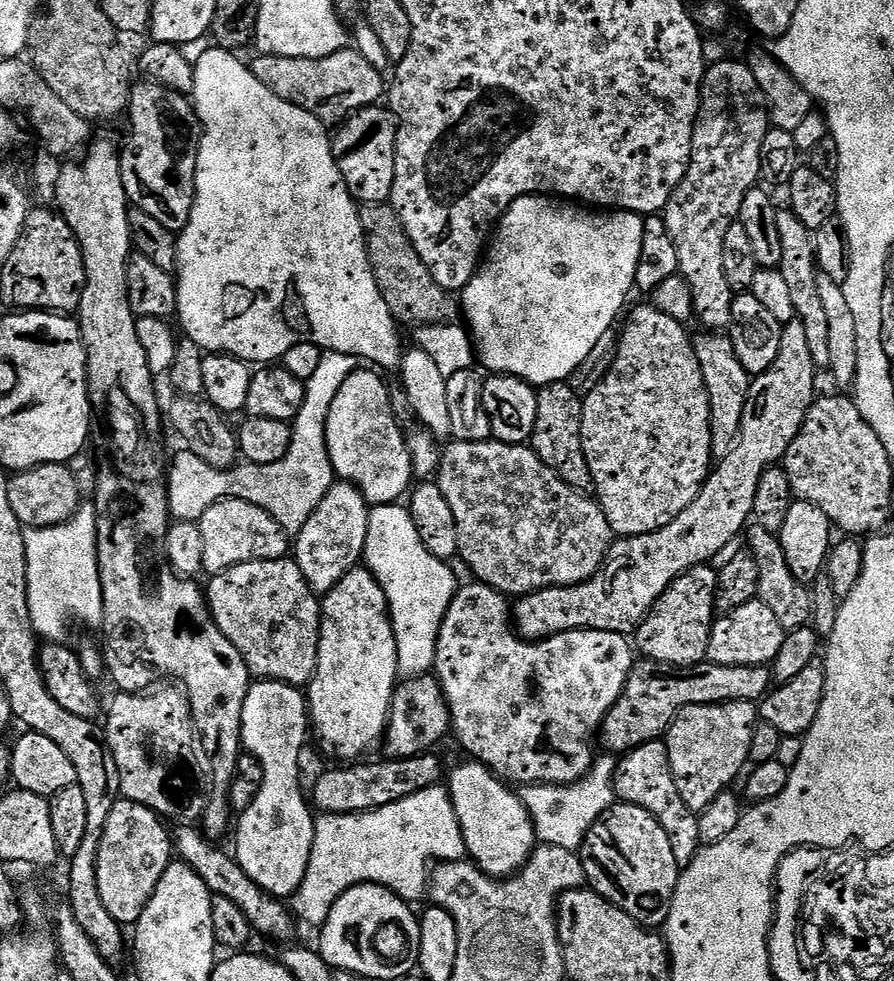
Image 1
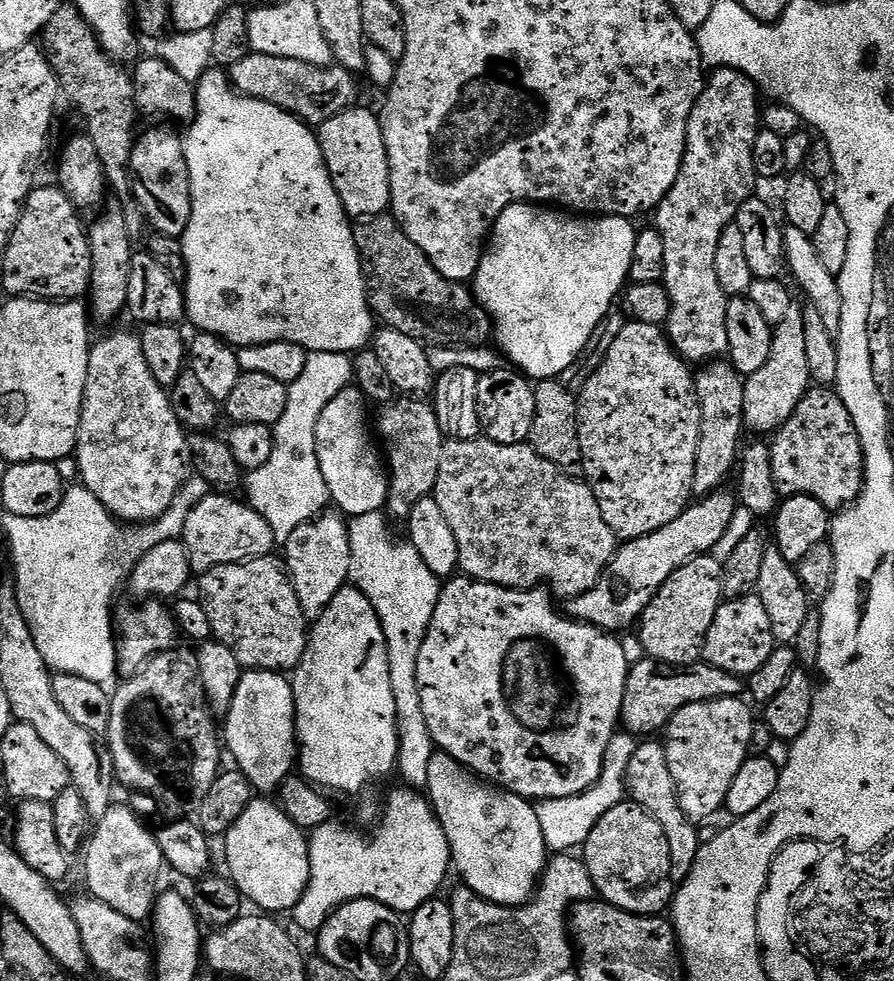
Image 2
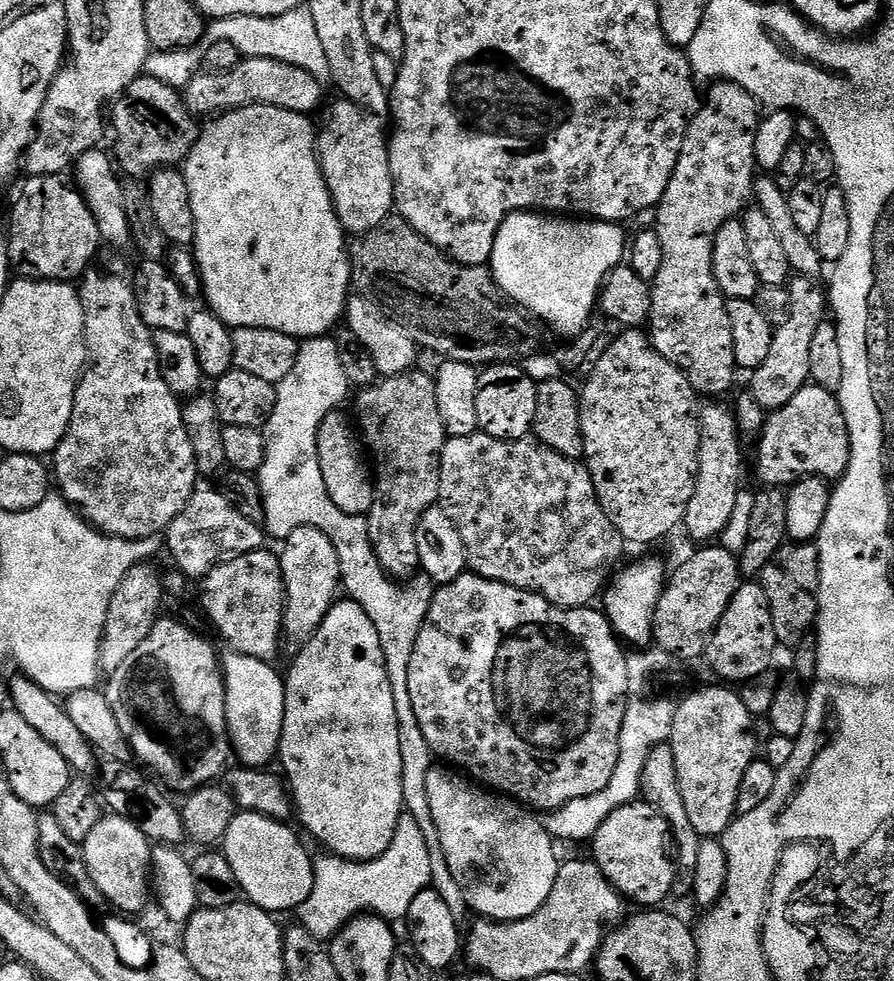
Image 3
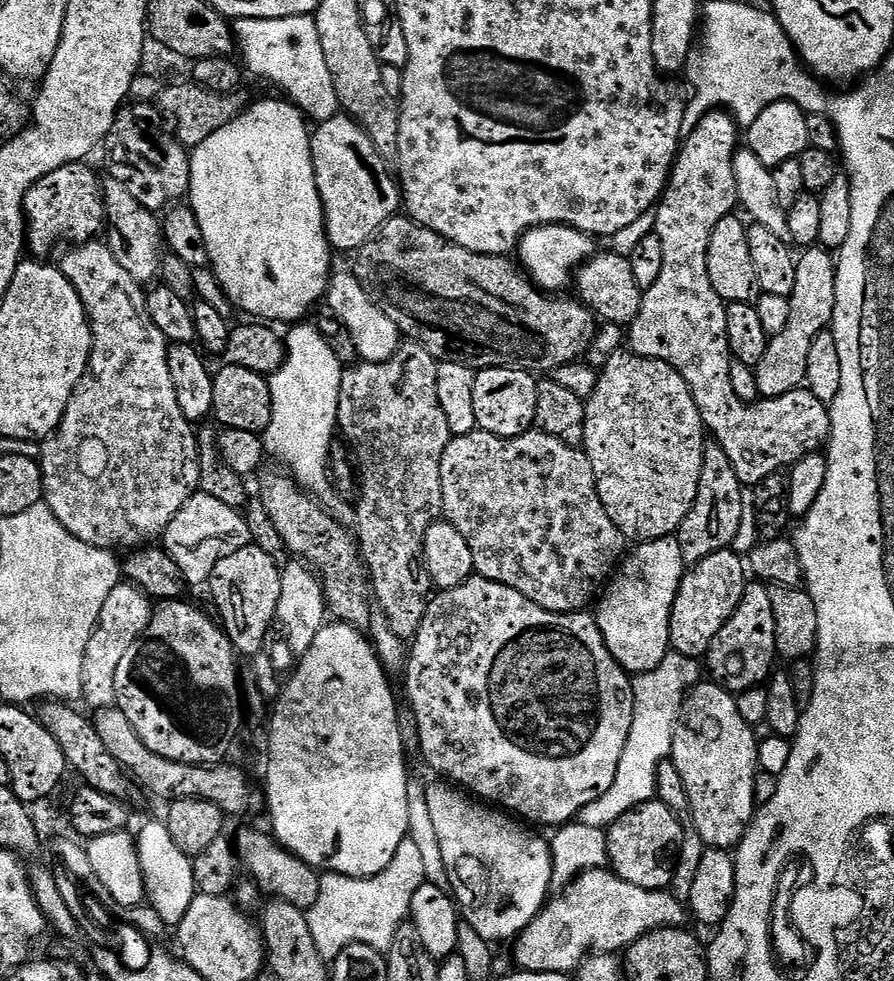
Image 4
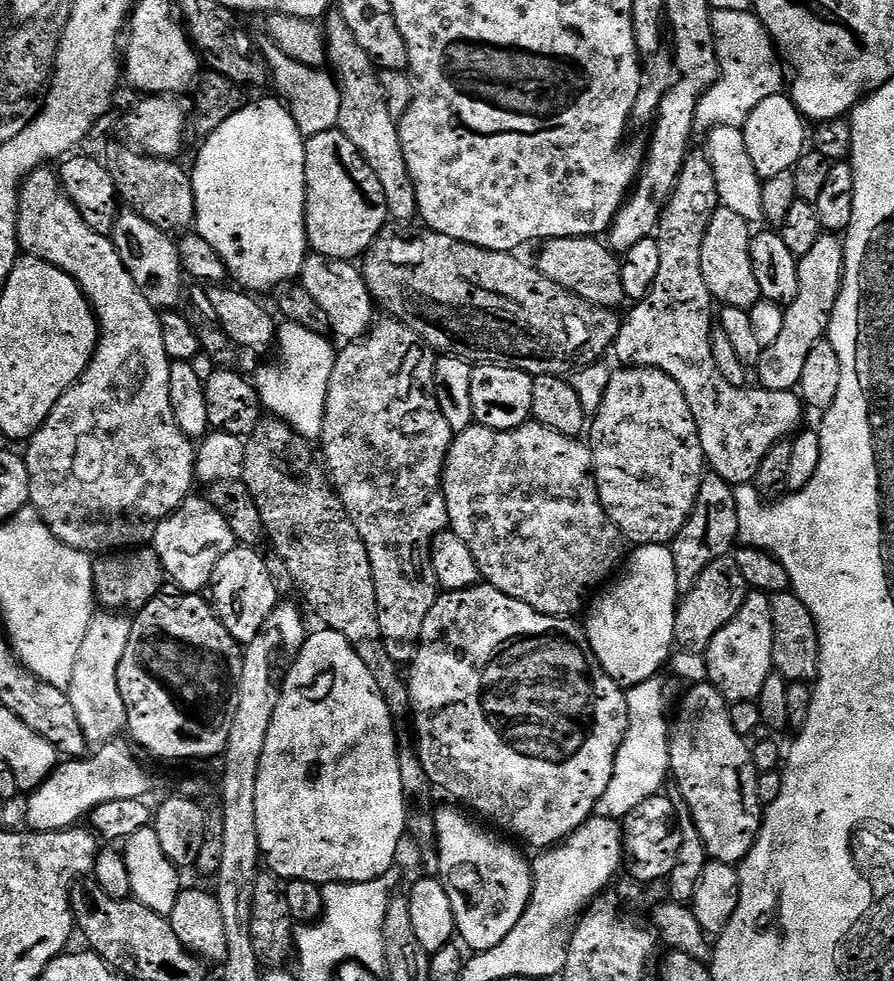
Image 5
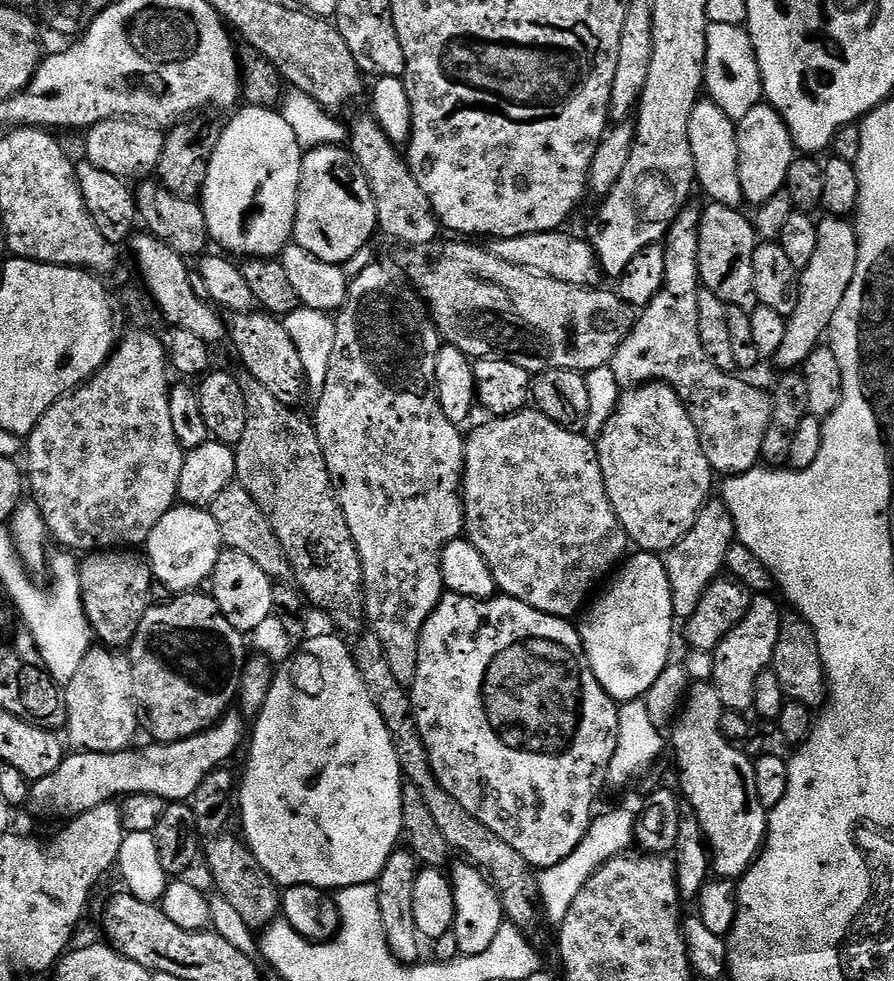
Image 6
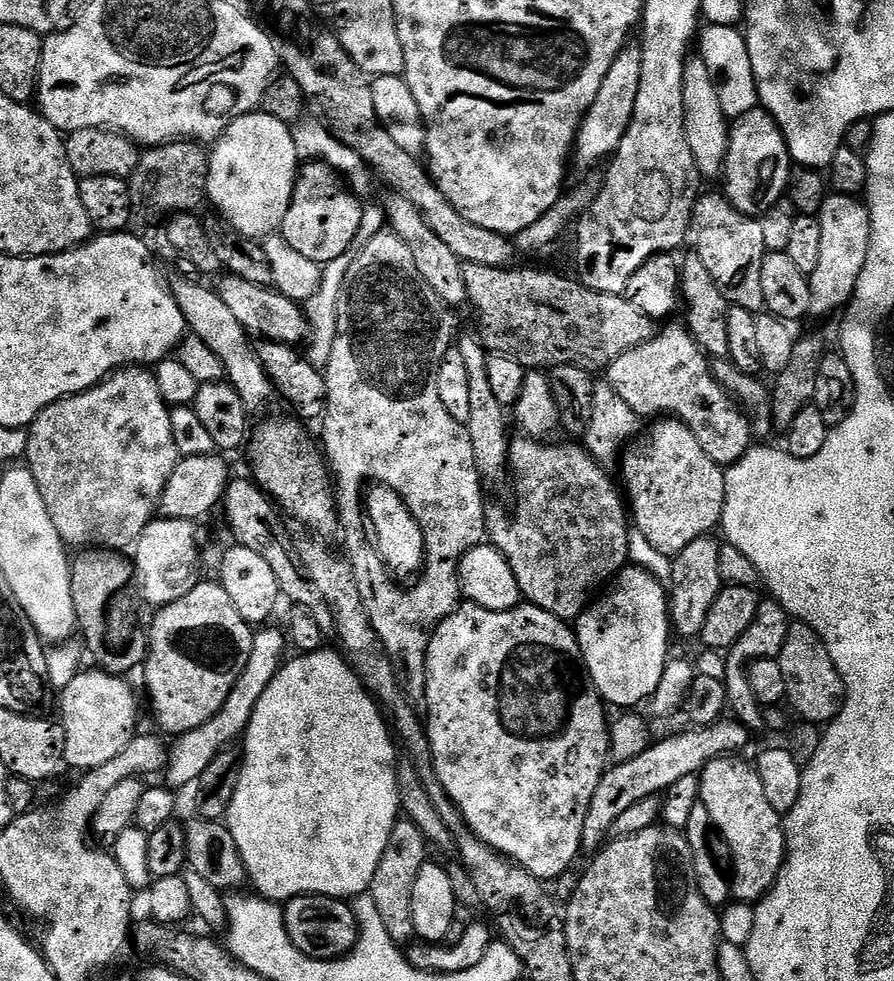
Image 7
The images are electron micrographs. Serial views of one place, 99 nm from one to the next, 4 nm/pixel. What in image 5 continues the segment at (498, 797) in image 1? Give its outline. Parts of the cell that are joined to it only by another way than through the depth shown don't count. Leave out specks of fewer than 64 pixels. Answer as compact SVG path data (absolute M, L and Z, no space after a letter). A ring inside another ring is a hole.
M441 805L434 813L434 846L440 862L437 875L447 891L447 897L450 898L457 935L463 940L461 943L472 949L470 951L473 953L479 954L498 946L523 918L531 897L532 868L529 859L526 860L520 851L506 842L492 838L468 820L461 809L458 810Z

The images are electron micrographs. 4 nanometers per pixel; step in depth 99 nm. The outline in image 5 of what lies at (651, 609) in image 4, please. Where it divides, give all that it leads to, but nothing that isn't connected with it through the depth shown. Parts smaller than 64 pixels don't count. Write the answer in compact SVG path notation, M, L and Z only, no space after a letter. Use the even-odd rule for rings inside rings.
M641 544L633 547L627 553L622 567L615 573L615 580L616 584L609 583L591 601L586 612L586 617L588 616L586 631L590 646L602 666L602 670L606 670L606 674L610 674L610 678L614 678L617 684L631 686L653 679L659 673L656 671L663 664L665 667L669 663L674 651L676 644L674 622L681 590L674 570L674 554L671 547L666 544Z

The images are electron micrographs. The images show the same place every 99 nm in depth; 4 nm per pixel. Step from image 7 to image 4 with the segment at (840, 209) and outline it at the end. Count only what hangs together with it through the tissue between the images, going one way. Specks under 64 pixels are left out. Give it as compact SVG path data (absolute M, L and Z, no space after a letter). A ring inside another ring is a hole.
M813 246L799 253L794 274L794 294L788 297L788 301L790 319L786 321L782 334L769 339L766 354L762 354L762 362L758 362L754 369L758 390L764 398L790 394L790 390L804 384L810 345L818 334L831 325L836 305L836 260L829 249Z

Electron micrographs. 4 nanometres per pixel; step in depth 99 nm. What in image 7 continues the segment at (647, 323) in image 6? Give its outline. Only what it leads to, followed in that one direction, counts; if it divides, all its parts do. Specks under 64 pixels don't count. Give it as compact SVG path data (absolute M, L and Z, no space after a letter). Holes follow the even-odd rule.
M683 323L671 324L664 326L669 328L661 327L652 340L609 364L606 383L641 418L667 413L692 431L694 438L698 438L698 446L702 446L716 464L733 464L753 447L754 433L750 421L712 375L705 353L701 352L687 327Z

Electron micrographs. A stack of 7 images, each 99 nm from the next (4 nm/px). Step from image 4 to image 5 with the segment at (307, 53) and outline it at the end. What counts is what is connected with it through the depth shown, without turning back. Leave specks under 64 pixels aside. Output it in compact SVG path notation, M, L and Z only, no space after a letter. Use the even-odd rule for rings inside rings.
M268 46L262 52L270 80L276 83L279 99L287 104L298 130L305 138L314 134L333 131L338 125L340 91L335 79L320 68L307 68L302 62L294 62L281 48Z

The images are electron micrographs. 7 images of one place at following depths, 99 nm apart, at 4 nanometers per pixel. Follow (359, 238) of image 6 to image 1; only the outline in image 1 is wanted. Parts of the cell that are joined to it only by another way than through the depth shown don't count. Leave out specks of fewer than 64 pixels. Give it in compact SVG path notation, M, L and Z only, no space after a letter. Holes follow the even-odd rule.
M373 106L353 112L335 129L332 136L332 153L357 205L386 204L391 201L394 186L396 126L396 117L387 107Z

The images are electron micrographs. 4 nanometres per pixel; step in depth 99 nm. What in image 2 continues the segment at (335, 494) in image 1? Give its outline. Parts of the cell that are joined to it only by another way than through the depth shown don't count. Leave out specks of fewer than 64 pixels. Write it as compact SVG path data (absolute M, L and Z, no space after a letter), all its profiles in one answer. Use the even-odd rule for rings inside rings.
M330 513L300 524L284 542L286 571L302 603L305 615L310 618L319 616L326 605L333 600L338 590L345 587L349 581L352 551L348 524L341 515Z

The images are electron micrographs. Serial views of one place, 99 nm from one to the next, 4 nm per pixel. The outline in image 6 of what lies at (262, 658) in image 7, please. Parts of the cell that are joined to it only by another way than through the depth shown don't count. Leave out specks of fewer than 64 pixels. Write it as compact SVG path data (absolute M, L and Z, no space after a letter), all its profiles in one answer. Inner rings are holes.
M230 710L219 723L208 728L205 732L192 735L188 739L179 740L176 743L165 744L163 742L152 742L143 752L138 748L124 749L118 752L72 752L65 755L62 763L52 774L35 781L29 789L27 809L38 818L62 818L68 820L80 816L86 810L94 806L107 804L110 801L133 796L136 793L154 794L162 797L165 802L181 803L189 801L202 784L209 773L225 765L241 746L245 743L248 727L243 713L238 710Z

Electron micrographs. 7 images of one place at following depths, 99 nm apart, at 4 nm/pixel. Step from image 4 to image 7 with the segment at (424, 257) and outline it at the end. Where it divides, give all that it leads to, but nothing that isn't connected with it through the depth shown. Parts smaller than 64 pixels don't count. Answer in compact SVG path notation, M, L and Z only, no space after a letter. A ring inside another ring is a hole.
M464 264L464 281L466 282L468 304L470 308L476 311L477 329L475 328L475 331L480 337L481 344L489 353L514 358L526 370L551 370L558 366L578 366L589 370L597 370L596 368L604 370L622 354L626 354L656 337L658 331L657 321L646 318L646 314L638 314L638 310L634 310L634 306L630 306L630 302L625 300L623 295L615 296L605 292L595 292L585 284L580 283L579 279L571 278L572 280L567 280L566 277L559 276L556 272L539 272L536 268L516 267L491 268L490 266L478 266L477 264Z

